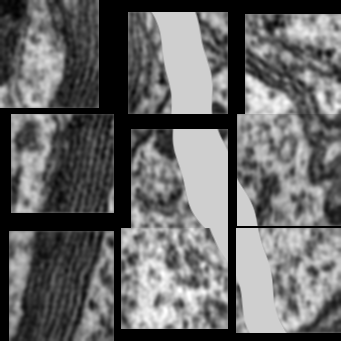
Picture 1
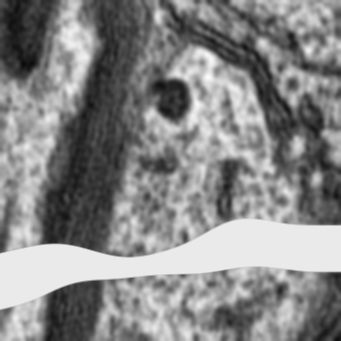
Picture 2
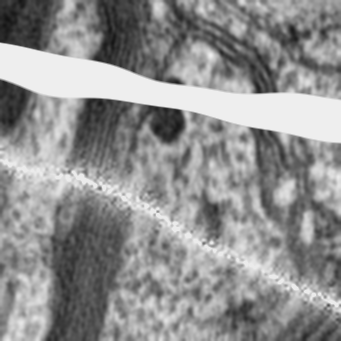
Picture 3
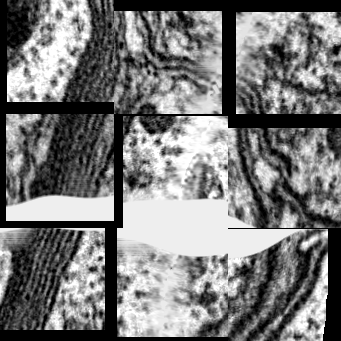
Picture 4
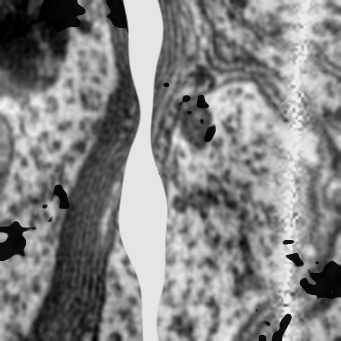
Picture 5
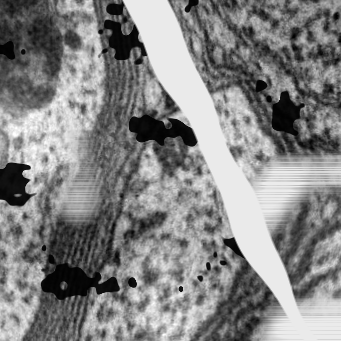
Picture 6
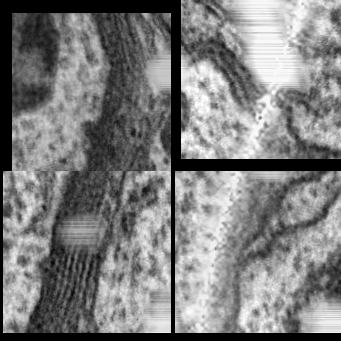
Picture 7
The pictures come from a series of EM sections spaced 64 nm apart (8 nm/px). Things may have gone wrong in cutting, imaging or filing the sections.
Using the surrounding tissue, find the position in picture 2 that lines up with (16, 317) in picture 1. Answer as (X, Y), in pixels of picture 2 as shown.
(33, 334)

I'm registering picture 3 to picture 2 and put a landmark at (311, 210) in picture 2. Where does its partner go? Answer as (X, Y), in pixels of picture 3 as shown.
(302, 249)

